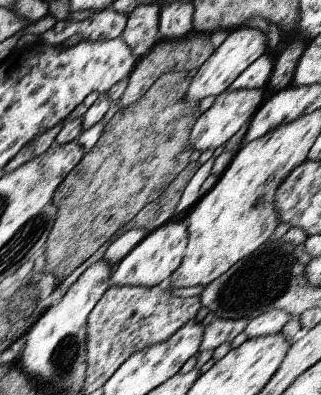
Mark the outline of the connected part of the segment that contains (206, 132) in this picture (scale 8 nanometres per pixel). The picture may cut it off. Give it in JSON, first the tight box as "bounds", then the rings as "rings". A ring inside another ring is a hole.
{"bounds":[191,89,263,152],"rings":[[[237,89],[223,92],[215,98],[213,105],[205,112],[198,116],[193,128],[191,129],[191,144],[199,152],[209,150],[209,148],[217,148],[233,136],[249,118],[251,118],[256,110],[263,103],[263,89]]]}

